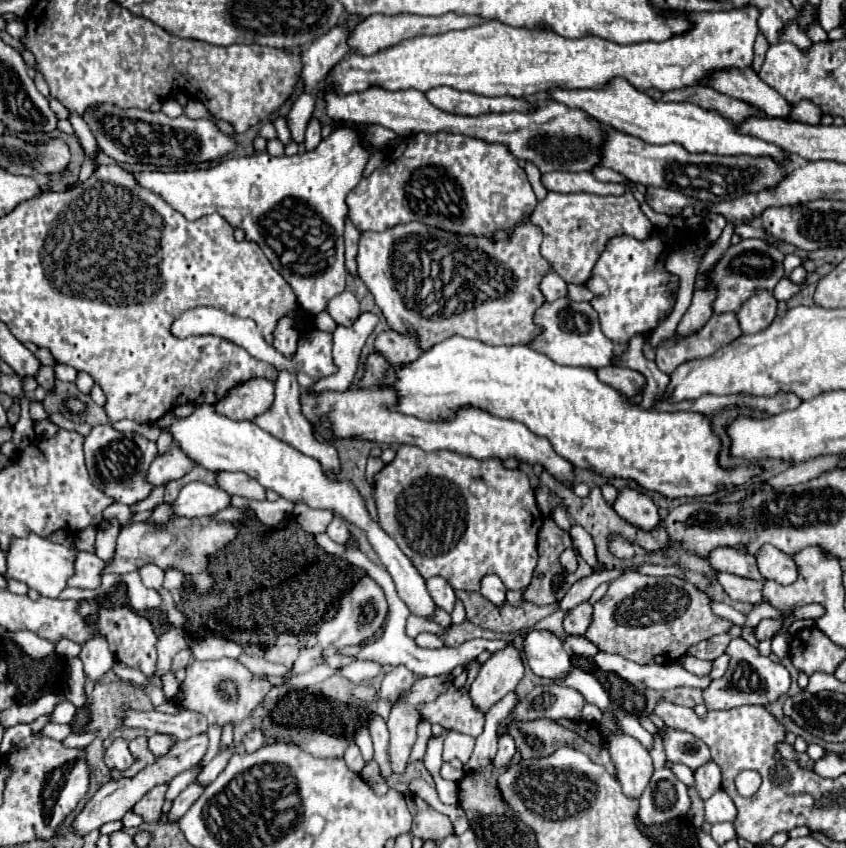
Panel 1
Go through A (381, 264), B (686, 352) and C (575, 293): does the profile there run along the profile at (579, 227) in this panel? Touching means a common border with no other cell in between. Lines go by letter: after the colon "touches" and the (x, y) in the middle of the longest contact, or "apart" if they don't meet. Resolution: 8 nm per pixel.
A: touches (541, 243)
B: apart
C: touches (576, 284)

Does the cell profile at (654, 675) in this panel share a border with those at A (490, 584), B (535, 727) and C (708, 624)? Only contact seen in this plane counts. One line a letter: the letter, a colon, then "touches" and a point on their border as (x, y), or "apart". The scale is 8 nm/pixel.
A: apart
B: apart
C: touches (635, 661)

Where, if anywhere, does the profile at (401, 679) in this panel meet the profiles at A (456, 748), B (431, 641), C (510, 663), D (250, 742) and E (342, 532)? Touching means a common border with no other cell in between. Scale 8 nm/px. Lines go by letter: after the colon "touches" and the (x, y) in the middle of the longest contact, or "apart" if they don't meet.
A: apart
B: apart
C: apart
D: apart
E: apart

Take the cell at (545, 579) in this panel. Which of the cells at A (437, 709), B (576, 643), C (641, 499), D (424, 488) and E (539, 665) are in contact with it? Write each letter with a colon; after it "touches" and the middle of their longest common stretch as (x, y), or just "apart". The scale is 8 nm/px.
A: apart
B: apart
C: apart
D: touches (536, 554)
E: apart

